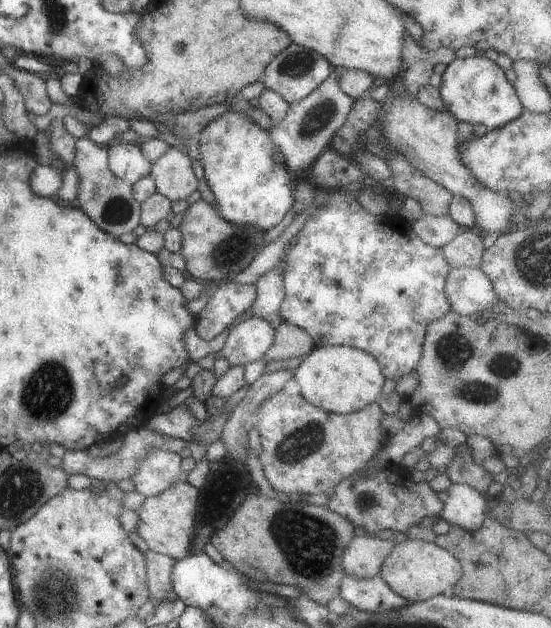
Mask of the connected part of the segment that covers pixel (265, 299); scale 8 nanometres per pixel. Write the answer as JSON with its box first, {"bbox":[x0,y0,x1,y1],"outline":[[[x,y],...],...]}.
{"bbox":[248,264,284,329],"outline":[[[278,264],[256,280],[256,293],[253,304],[248,308],[248,316],[262,318],[276,329],[283,322],[278,310],[284,297]]]}

